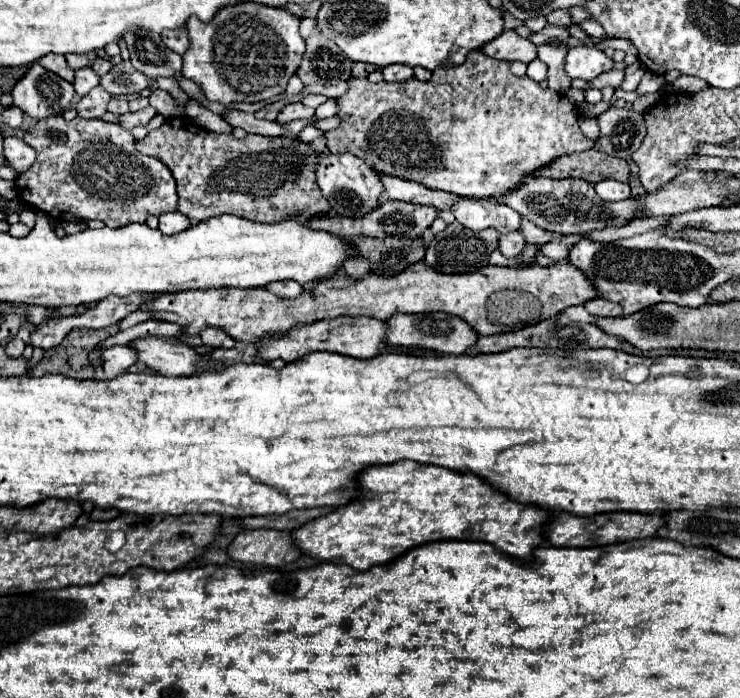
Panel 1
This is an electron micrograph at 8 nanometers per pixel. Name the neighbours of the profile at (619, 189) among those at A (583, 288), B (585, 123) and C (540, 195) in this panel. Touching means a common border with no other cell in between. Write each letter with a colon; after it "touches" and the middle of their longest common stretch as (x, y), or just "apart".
A: apart
B: apart
C: touches (608, 201)

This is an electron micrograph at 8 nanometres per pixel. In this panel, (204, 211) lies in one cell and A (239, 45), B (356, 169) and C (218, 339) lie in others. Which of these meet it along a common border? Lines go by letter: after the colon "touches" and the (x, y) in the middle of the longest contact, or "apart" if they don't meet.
A: apart
B: touches (319, 186)
C: apart

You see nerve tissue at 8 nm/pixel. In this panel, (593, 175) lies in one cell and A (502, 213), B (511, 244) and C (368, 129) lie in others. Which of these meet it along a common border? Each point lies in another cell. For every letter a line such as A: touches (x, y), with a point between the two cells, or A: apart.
A: apart
B: apart
C: touches (560, 155)

